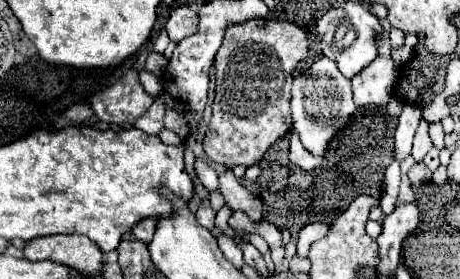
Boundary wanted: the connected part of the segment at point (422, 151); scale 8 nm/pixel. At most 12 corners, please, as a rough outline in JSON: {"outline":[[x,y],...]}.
{"outline":[[421,117],[413,139],[413,157],[417,161],[429,153],[429,121]]}

